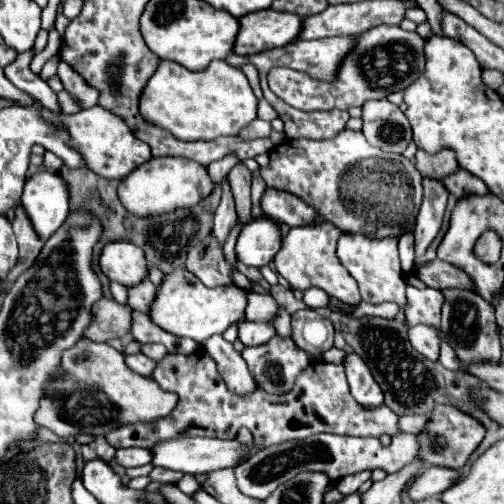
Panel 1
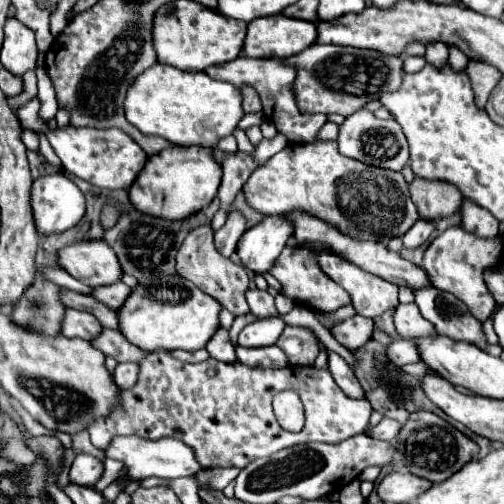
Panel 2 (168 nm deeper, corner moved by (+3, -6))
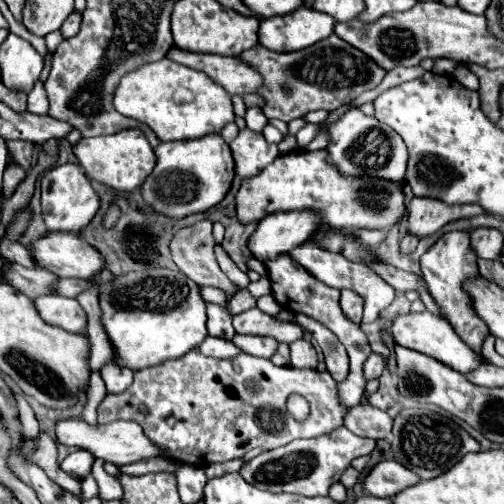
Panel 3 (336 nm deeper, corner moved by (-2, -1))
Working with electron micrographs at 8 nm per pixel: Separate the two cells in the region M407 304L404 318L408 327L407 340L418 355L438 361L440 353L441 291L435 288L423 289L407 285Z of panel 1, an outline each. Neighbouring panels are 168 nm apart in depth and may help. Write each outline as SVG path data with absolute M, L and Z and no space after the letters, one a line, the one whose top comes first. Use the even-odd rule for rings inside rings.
M407 285L407 304L404 307L404 318L407 327L424 324L427 327L441 329L441 291L435 288L423 289Z
M420 324L408 327L407 340L418 355L432 361L438 361L440 353L440 341L442 336L439 329Z

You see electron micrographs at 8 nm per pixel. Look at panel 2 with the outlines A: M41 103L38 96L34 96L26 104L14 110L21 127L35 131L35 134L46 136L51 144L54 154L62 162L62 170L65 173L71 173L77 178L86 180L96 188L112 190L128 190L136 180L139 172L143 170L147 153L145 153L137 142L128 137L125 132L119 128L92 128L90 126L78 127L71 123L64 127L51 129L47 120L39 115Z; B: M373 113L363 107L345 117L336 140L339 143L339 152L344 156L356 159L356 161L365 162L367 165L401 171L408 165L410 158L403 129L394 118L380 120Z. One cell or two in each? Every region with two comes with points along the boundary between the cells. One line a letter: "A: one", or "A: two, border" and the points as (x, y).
A: one
B: one

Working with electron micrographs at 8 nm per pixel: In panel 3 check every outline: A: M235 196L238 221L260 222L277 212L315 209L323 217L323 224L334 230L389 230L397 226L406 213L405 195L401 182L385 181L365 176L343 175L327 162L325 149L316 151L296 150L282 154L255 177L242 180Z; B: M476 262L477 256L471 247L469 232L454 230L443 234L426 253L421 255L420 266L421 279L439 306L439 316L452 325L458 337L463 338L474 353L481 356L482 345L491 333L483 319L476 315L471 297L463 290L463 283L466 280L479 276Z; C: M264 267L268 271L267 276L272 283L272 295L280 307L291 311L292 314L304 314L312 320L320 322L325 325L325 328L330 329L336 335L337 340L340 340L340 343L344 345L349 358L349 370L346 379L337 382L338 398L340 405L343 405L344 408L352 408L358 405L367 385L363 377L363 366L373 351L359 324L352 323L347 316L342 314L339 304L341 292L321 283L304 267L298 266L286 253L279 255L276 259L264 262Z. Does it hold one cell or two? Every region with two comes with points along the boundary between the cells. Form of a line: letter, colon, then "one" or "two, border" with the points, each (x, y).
A: one
B: one
C: one

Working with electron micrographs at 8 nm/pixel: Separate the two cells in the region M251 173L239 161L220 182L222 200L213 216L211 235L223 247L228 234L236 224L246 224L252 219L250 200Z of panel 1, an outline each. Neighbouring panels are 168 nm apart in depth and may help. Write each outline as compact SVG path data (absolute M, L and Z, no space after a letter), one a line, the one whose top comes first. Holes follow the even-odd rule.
M239 161L234 168L231 168L227 177L235 201L236 213L238 216L237 224L245 225L252 219L250 212L252 206L250 200L251 173L248 171L248 168L242 164L242 161Z
M228 177L222 179L220 186L222 189L222 200L220 200L213 216L211 235L214 235L218 243L223 247L227 236L229 236L228 234L237 224L238 216Z

